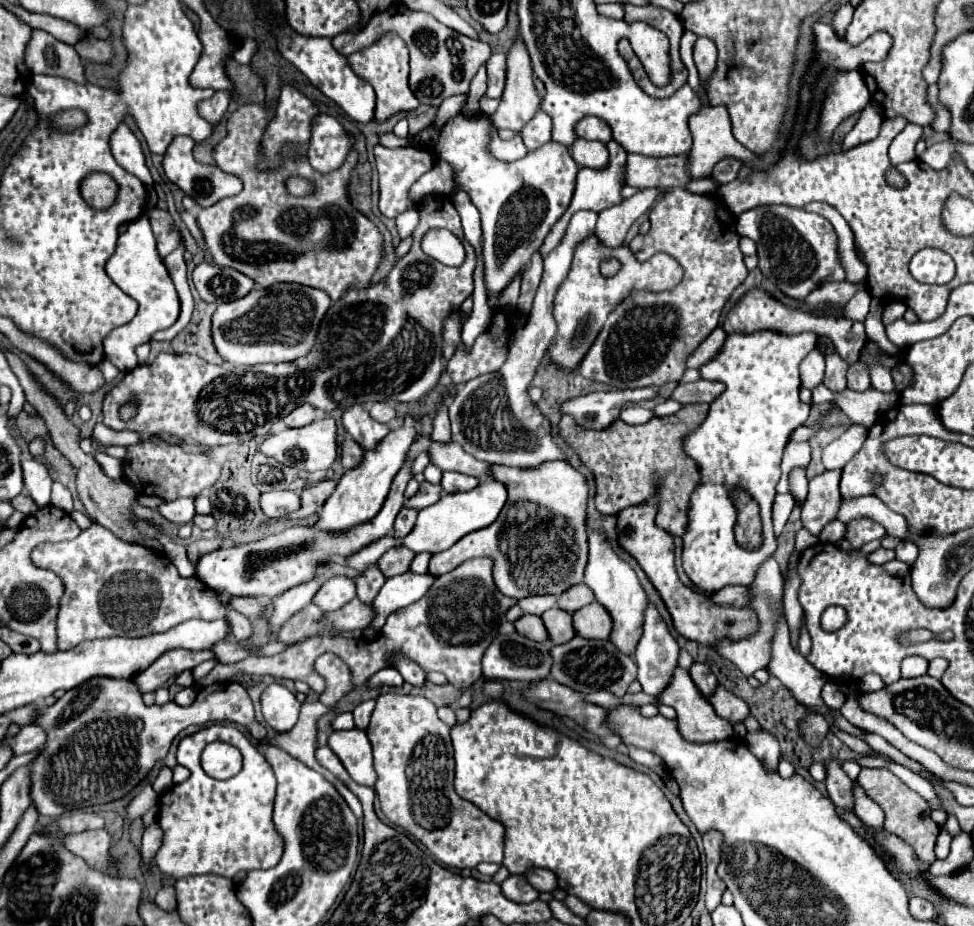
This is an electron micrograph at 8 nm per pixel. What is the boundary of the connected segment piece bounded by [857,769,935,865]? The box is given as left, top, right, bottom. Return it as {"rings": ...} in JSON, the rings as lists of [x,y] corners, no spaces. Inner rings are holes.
{"rings":[[[861,769],[857,781],[867,791],[867,795],[883,807],[885,829],[893,831],[905,843],[909,843],[923,863],[933,865],[935,863],[935,851],[933,851],[935,849],[935,821],[929,817],[929,811],[931,811],[929,803],[921,795],[911,791],[897,775],[893,775],[887,769]]]}

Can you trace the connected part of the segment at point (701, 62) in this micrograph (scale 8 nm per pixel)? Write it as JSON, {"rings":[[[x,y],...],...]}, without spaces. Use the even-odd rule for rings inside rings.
{"rings":[[[699,37],[693,45],[693,61],[695,61],[695,67],[699,71],[699,79],[703,83],[715,71],[715,65],[717,65],[715,43],[707,37]]]}

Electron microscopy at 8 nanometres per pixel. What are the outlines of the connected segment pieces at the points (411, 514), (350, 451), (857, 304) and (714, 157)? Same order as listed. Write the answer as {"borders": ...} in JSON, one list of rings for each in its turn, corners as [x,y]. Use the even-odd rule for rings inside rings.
{"borders":[[[[403,507],[395,519],[395,537],[405,537],[407,533],[411,533],[415,519],[417,519],[417,509],[413,507]]],[[[345,437],[343,447],[341,447],[341,463],[345,471],[357,467],[361,461],[363,461],[363,449],[351,437]]],[[[857,291],[857,295],[845,305],[845,315],[847,319],[853,319],[853,321],[865,321],[871,303],[871,293],[869,291]]],[[[701,107],[697,113],[693,113],[689,117],[689,129],[693,135],[693,147],[691,147],[691,157],[689,157],[689,173],[693,175],[693,179],[709,177],[711,169],[717,165],[717,161],[725,159],[725,157],[739,159],[741,163],[757,161],[758,157],[755,153],[747,151],[741,143],[735,141],[733,133],[731,133],[731,121],[729,121],[725,107]]]]}

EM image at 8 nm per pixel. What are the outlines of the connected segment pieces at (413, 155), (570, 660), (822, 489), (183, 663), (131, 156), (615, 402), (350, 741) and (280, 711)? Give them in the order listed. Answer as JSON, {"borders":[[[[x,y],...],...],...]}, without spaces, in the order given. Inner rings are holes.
{"borders":[[[[383,145],[375,147],[375,163],[377,163],[377,171],[379,171],[379,189],[381,189],[381,197],[379,197],[379,209],[385,217],[397,217],[399,213],[403,213],[405,209],[409,209],[409,187],[425,173],[429,171],[429,167],[433,167],[435,163],[435,155],[431,151],[417,151],[415,147],[397,147],[397,149],[389,149]]],[[[575,637],[569,643],[563,645],[553,645],[551,647],[553,655],[553,671],[551,679],[557,683],[563,683],[567,687],[573,687],[575,691],[581,693],[593,693],[593,691],[611,691],[617,697],[623,697],[627,693],[627,687],[631,681],[637,679],[637,665],[633,661],[633,655],[625,655],[623,651],[617,651],[613,655],[613,643],[609,641],[597,641],[597,639],[583,639]]],[[[841,469],[825,471],[809,481],[809,493],[803,503],[801,521],[803,527],[809,529],[813,535],[821,535],[825,523],[837,519],[841,495],[839,495],[839,479]]],[[[211,649],[209,651],[167,651],[165,655],[161,655],[161,659],[157,659],[157,663],[141,671],[141,675],[133,677],[133,683],[141,693],[149,693],[163,687],[169,679],[177,677],[179,673],[193,669],[199,663],[209,659],[215,659],[215,653]]],[[[119,123],[117,129],[111,133],[109,145],[111,145],[111,153],[113,153],[115,161],[125,171],[129,171],[135,177],[139,177],[139,181],[145,187],[151,189],[153,187],[153,179],[151,179],[151,173],[149,173],[149,169],[145,165],[141,143],[137,141],[137,137],[133,135],[133,131],[125,123]]],[[[641,387],[641,389],[617,389],[603,393],[589,393],[575,397],[561,405],[561,413],[569,413],[577,419],[579,425],[589,429],[609,427],[621,413],[625,403],[639,403],[659,395],[659,387]]],[[[361,729],[351,731],[333,731],[327,739],[327,745],[341,759],[343,767],[351,775],[351,779],[359,785],[373,787],[377,781],[377,773],[373,769],[371,743]]],[[[277,683],[269,685],[261,695],[261,709],[265,721],[277,731],[293,729],[299,717],[299,707],[301,703],[295,699],[295,695]]]]}

